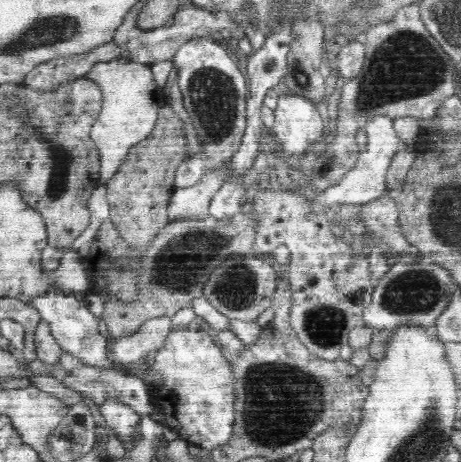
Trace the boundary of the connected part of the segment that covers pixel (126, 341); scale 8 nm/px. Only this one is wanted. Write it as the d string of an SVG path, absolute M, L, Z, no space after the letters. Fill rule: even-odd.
M170 316L151 319L136 335L110 340L109 354L114 362L123 363L129 369L137 369L138 360L148 361L160 346L164 346L172 330Z

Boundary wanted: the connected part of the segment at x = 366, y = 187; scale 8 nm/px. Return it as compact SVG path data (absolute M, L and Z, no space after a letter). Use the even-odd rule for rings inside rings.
M384 115L375 116L368 120L364 129L367 132L366 150L359 153L355 165L341 178L338 184L326 188L316 196L311 202L311 212L315 212L315 214L325 213L333 204L363 205L386 195L386 192L388 192L386 173L392 157L402 145L395 131L394 121Z

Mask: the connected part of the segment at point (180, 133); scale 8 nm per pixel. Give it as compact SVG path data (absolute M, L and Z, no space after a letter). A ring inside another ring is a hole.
M169 104L158 112L154 130L150 136L130 148L126 160L118 172L105 183L110 203L108 218L116 225L118 234L126 239L133 252L145 251L150 240L168 224L167 208L174 194L174 174L184 158L188 158L188 144L184 135L184 122Z

